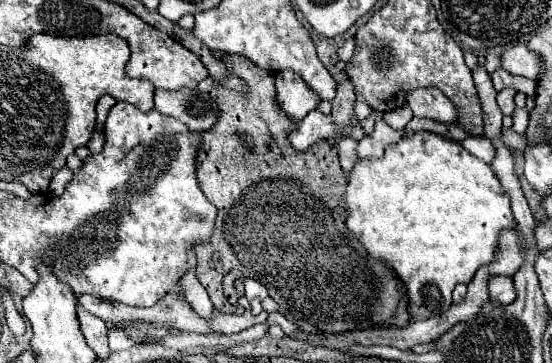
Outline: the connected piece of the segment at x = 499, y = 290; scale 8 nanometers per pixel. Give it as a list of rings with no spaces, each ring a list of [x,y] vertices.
[[[489,276],[489,300],[497,304],[509,304],[517,296],[513,280],[509,276]]]

